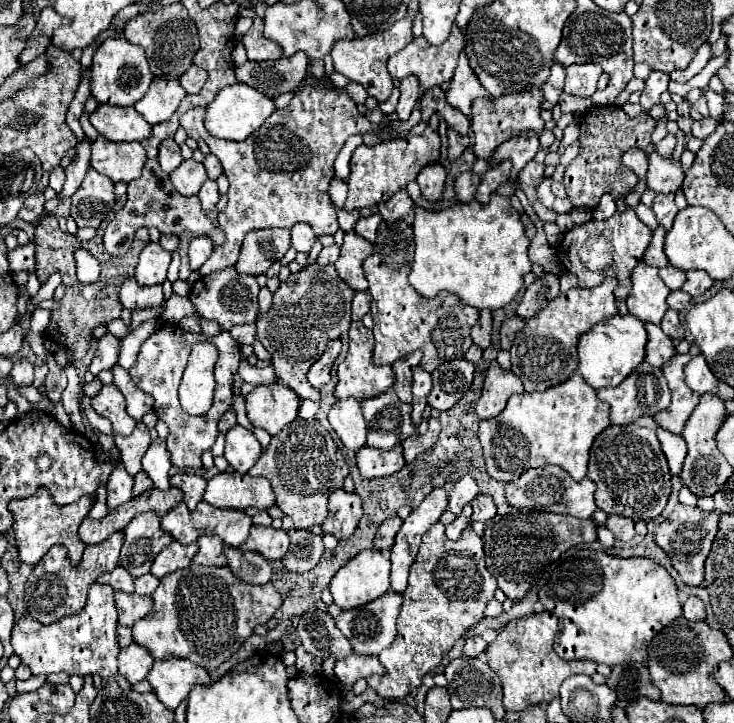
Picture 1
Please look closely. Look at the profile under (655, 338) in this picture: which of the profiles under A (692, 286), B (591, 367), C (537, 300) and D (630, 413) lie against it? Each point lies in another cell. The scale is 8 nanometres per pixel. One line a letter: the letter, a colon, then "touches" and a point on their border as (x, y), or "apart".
A: apart
B: touches (647, 341)
C: apart
D: touches (653, 365)

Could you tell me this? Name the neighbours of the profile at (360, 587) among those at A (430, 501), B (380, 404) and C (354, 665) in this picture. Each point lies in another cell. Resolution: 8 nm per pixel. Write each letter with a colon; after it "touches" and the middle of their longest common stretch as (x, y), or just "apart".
A: touches (389, 575)
B: apart
C: apart

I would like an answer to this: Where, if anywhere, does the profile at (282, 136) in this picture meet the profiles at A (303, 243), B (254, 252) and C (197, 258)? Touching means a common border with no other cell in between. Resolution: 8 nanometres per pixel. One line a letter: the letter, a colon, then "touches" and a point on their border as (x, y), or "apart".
A: touches (308, 224)
B: touches (252, 231)
C: touches (208, 259)

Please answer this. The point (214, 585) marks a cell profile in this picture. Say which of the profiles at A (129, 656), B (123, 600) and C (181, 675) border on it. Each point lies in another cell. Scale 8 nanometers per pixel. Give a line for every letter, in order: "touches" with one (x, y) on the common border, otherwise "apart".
A: touches (145, 648)
B: touches (148, 613)
C: touches (184, 658)

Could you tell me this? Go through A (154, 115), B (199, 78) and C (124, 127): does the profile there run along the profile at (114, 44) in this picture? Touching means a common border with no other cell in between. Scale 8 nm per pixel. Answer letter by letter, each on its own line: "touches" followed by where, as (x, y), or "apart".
A: touches (145, 92)
B: apart
C: touches (116, 105)

